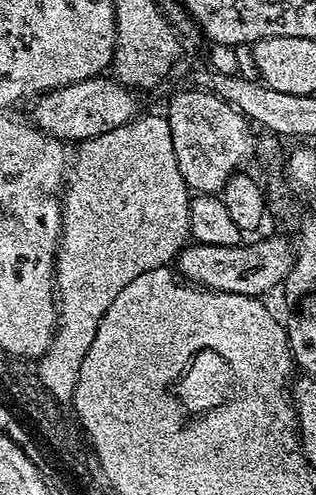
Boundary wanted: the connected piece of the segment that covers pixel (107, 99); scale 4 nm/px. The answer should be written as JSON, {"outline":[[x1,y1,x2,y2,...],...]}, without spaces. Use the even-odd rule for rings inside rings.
{"outline":[[102,75,77,84,40,94,34,102,34,126,46,136,54,137,65,143,80,143,87,138,97,138,115,127,123,126,137,114,136,94,113,78]]}

